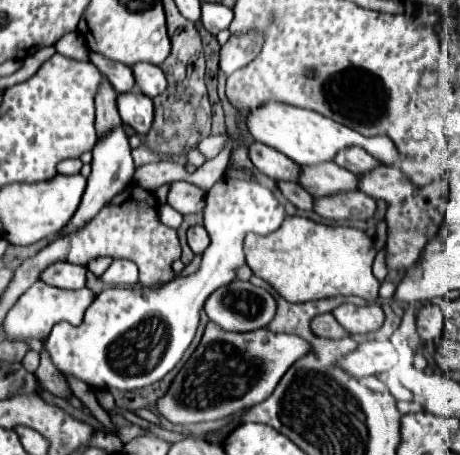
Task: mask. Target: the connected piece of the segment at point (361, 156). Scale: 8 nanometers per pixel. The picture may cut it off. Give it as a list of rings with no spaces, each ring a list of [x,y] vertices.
[[[345,147],[337,159],[333,159],[339,167],[345,167],[347,171],[353,171],[355,175],[369,173],[373,167],[379,165],[377,159],[373,159],[367,151],[361,151],[361,147]]]

